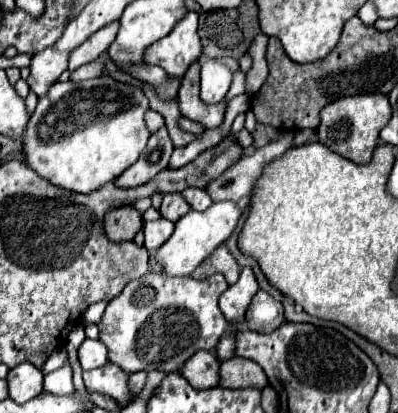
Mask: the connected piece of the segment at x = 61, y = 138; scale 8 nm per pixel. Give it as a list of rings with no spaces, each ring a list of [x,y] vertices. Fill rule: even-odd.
[[[100,76],[84,82],[56,82],[50,92],[38,100],[34,114],[28,120],[28,128],[22,142],[22,152],[26,164],[46,178],[50,184],[88,194],[100,186],[114,182],[130,164],[134,164],[144,150],[150,132],[144,124],[144,114],[148,110],[148,98],[144,92],[132,84],[122,84],[110,76]]]

